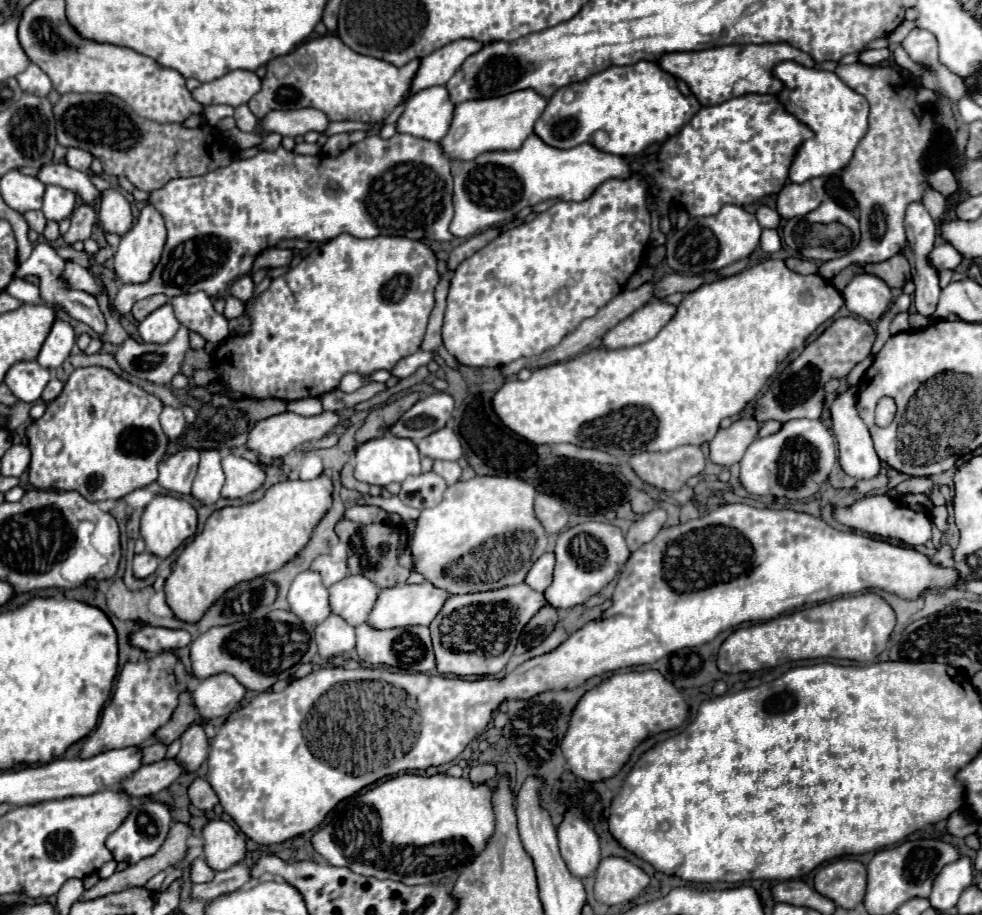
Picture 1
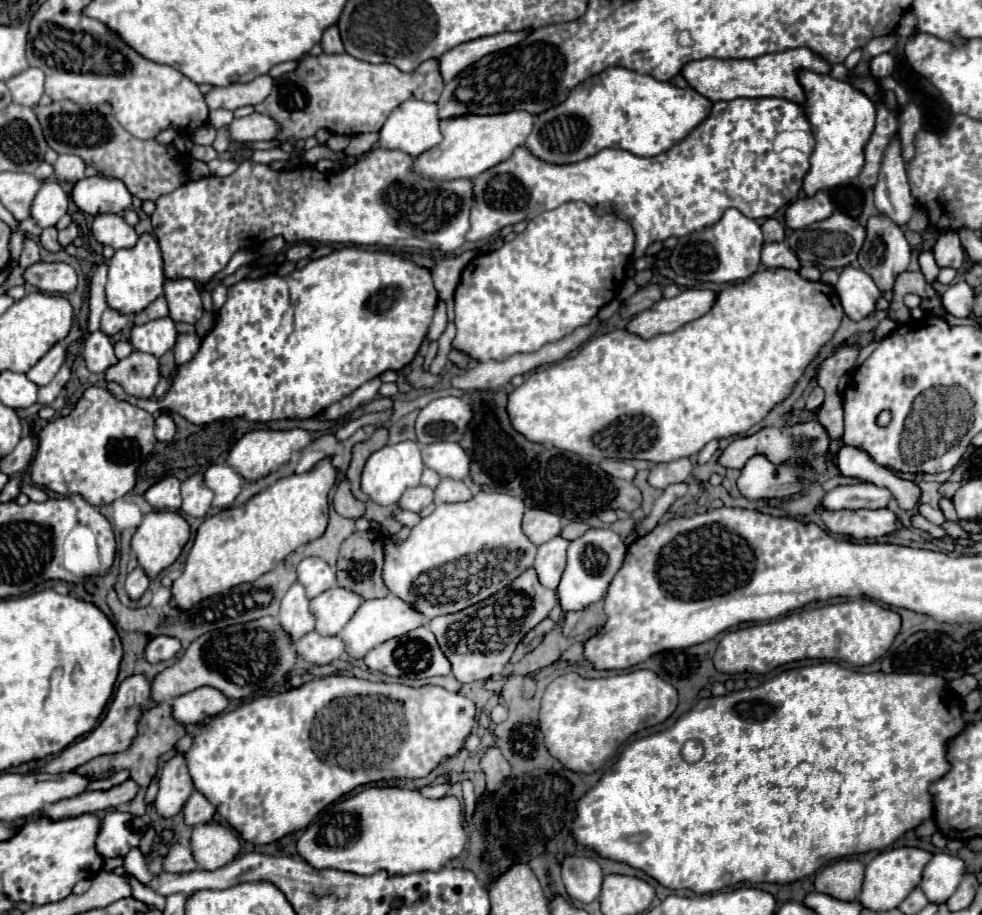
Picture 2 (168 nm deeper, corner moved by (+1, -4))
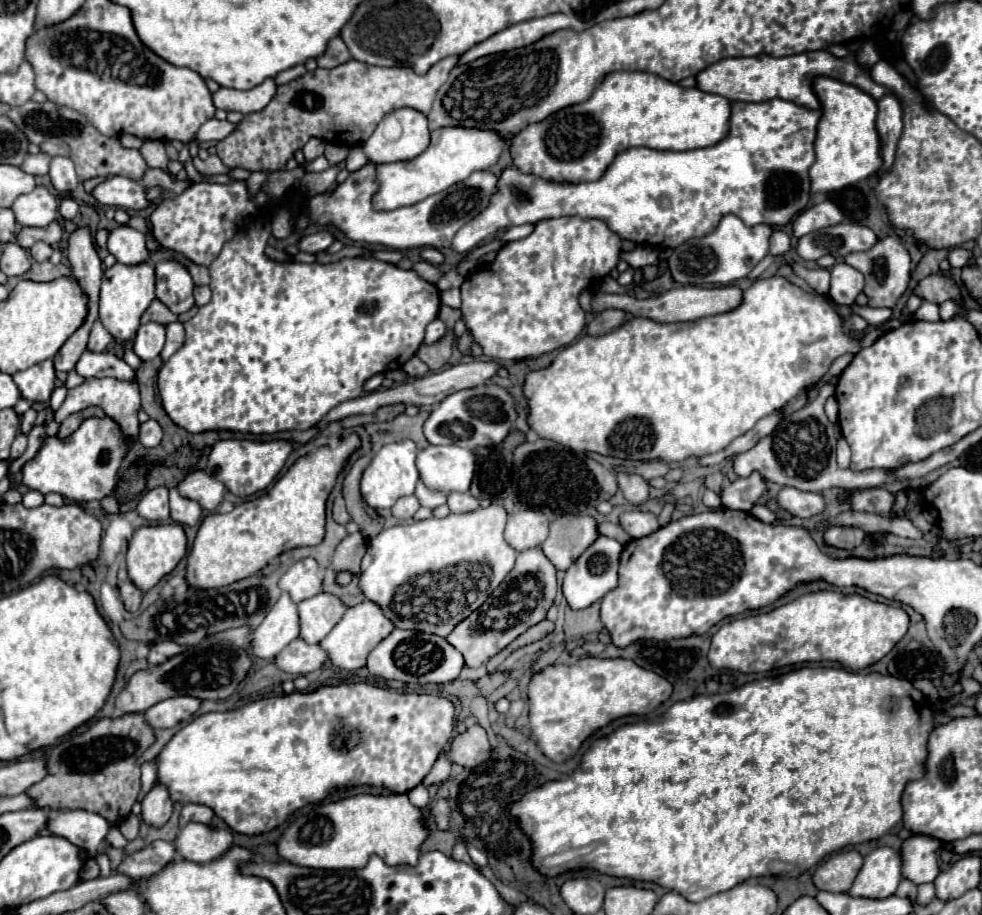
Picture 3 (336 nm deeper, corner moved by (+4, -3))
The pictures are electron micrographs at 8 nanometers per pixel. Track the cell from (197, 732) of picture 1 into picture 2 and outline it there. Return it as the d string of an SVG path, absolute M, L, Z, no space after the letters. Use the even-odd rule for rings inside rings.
M183 754L169 758L159 776L159 792L155 798L155 810L163 818L171 818L181 812L187 798L193 794L193 782L187 772Z

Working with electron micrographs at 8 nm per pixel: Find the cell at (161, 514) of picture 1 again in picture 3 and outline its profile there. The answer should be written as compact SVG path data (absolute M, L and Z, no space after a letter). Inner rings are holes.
M160 523L160 525L144 525L138 527L130 539L128 553L126 553L126 565L128 565L128 577L140 587L140 591L148 591L154 587L164 575L168 575L178 561L186 553L186 533L182 525L178 523Z

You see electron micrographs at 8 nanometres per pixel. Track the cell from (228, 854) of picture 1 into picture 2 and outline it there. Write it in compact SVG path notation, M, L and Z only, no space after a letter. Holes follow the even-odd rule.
M201 824L191 832L191 852L199 868L215 870L239 854L239 838L221 824Z

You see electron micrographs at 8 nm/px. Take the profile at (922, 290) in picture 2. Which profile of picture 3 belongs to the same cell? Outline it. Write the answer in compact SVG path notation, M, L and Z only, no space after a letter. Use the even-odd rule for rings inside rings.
M932 273L932 275L924 277L922 281L918 281L914 293L932 303L942 303L946 299L956 299L958 303L962 303L958 285L950 277L944 277L938 273Z

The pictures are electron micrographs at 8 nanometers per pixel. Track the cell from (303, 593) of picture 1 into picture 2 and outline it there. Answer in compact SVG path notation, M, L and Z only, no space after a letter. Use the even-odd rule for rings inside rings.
M295 582L283 596L277 618L291 640L299 640L313 630L315 618L309 612L309 598L305 596L305 590L299 582Z

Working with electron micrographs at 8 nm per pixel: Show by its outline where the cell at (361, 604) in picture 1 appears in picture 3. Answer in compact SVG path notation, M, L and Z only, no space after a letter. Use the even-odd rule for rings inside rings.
M318 593L310 599L304 599L298 603L298 615L300 615L300 637L306 643L320 643L332 627L342 619L346 613L344 603L332 595L332 593Z

